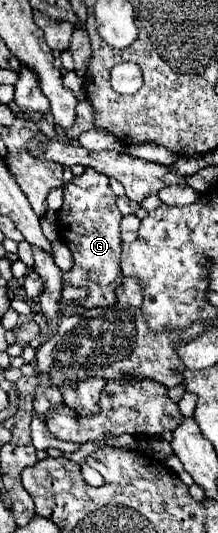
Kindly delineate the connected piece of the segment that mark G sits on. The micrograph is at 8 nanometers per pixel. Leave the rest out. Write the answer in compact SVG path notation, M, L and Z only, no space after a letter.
M86 168L82 176L76 176L64 186L64 204L56 212L56 228L60 242L64 242L74 256L74 266L62 274L62 286L86 288L88 294L78 302L86 310L114 304L116 288L124 282L120 270L120 220L122 214L116 208L116 194L110 190L108 176Z

